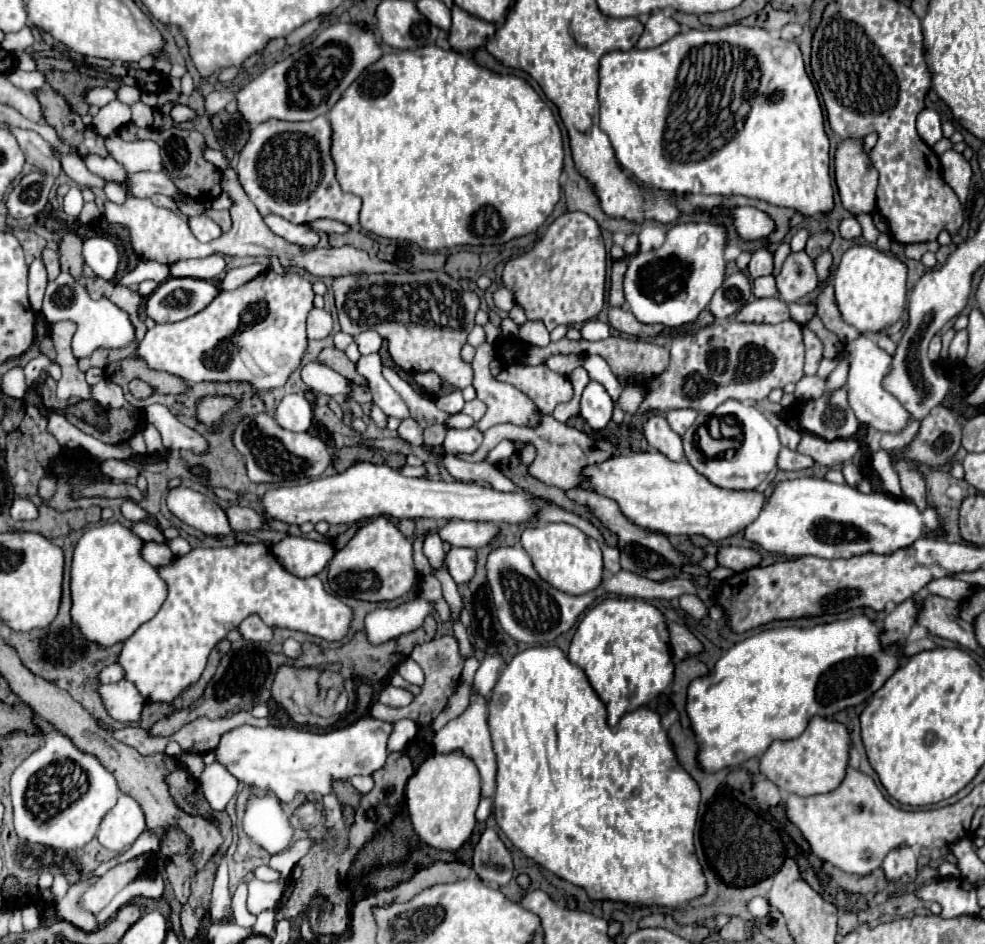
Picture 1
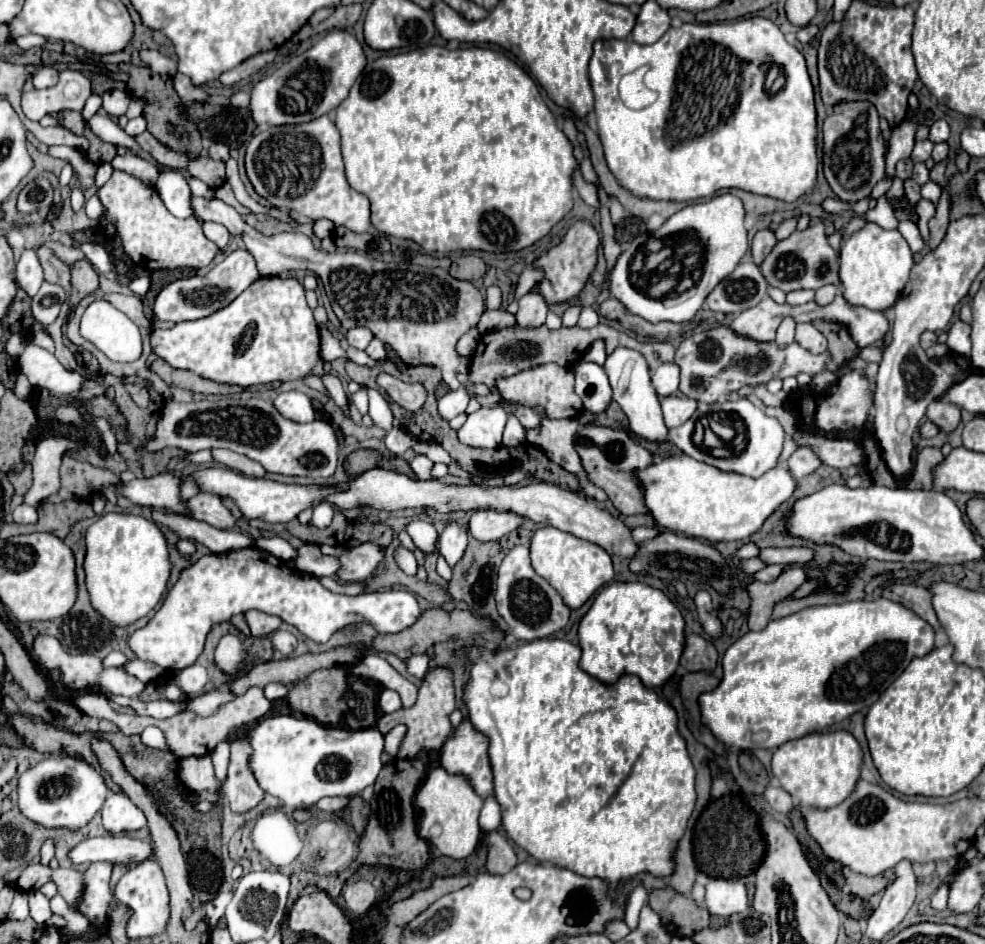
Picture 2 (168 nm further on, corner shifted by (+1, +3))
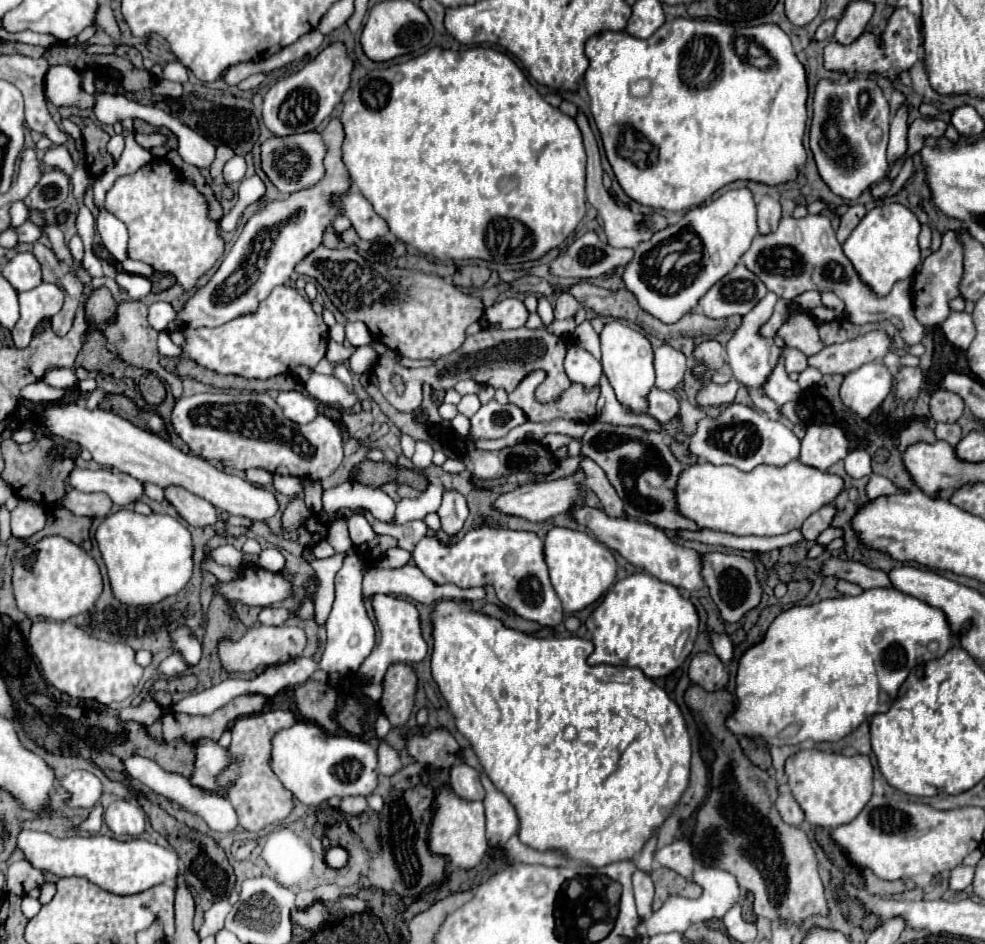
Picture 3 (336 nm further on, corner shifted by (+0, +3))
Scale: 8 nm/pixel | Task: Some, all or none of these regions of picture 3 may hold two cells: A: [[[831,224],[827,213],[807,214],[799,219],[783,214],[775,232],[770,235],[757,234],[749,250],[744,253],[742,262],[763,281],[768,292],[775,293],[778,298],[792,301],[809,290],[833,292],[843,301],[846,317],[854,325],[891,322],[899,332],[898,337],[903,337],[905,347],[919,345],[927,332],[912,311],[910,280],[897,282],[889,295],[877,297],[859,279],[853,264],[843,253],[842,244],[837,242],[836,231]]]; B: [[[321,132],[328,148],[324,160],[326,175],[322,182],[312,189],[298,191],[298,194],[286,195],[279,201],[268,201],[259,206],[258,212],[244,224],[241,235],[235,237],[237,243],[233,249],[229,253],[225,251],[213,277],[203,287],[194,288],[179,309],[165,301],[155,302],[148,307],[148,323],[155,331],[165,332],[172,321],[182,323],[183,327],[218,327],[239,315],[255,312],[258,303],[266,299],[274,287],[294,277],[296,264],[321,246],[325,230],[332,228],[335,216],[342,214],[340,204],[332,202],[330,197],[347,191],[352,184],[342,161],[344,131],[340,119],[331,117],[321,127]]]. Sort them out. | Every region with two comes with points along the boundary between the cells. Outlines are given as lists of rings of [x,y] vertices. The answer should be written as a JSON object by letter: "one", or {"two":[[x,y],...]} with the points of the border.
{"A":"one","B":"one"}

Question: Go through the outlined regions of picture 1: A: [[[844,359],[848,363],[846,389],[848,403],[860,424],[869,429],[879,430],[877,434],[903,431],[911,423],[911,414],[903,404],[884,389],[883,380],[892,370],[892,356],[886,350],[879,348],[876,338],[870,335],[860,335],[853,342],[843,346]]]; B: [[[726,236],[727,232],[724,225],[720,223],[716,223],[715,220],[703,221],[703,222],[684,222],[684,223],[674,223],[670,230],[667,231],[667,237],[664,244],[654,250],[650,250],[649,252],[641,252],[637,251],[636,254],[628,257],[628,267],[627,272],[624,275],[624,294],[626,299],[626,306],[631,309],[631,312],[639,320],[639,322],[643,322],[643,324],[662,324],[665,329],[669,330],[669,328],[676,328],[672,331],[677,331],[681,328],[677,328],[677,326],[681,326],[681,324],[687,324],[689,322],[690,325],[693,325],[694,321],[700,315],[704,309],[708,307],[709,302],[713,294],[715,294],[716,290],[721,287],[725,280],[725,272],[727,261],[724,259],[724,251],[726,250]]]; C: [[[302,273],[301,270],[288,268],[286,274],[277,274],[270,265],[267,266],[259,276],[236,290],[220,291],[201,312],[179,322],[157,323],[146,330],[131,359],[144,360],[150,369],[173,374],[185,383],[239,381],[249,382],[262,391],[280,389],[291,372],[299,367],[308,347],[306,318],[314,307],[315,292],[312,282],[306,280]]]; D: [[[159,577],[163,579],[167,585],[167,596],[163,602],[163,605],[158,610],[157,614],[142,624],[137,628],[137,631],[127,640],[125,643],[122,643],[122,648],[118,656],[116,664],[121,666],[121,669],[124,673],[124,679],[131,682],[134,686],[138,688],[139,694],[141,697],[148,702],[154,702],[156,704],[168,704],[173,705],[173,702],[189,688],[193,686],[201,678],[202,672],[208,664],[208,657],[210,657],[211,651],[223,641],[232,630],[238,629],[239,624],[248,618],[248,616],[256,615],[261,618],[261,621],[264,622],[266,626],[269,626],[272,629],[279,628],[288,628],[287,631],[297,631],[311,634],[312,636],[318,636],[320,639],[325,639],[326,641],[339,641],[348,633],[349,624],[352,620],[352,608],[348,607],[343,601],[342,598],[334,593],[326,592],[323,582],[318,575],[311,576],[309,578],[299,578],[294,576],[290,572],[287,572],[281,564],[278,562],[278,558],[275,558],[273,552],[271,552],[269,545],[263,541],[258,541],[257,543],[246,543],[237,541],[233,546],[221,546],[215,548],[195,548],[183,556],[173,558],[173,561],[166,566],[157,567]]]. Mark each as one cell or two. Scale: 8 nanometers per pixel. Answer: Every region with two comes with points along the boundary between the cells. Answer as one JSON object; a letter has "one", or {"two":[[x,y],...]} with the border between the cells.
{"A":"one","B":"one","C":"one","D":"one"}

